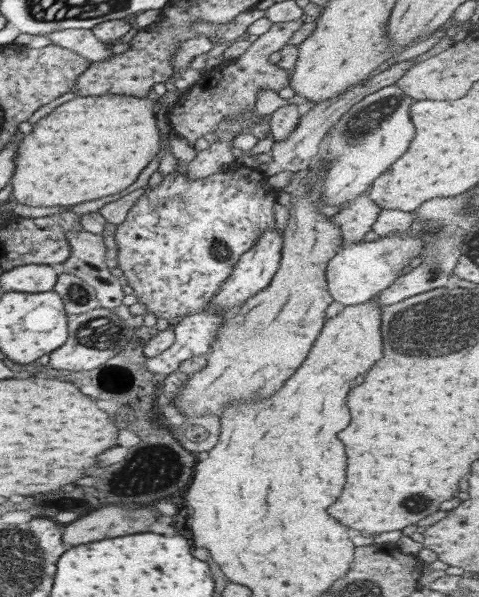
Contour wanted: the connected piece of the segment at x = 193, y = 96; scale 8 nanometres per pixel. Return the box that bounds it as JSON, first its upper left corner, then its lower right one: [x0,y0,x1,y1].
[168,19,301,147]

